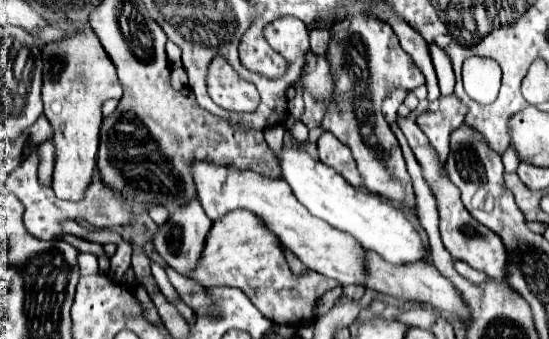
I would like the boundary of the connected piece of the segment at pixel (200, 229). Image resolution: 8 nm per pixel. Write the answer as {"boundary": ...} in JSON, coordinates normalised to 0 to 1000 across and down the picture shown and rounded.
{"boundary":[[[346,593],[342,605],[328,611],[321,628],[310,634],[310,646],[288,670],[284,693],[281,693],[281,729],[291,746],[291,758],[324,805],[342,805],[353,794],[353,782],[364,764],[364,740],[372,729],[372,705],[379,693],[386,670],[386,652],[379,646],[379,634],[372,628],[364,593]]]}

